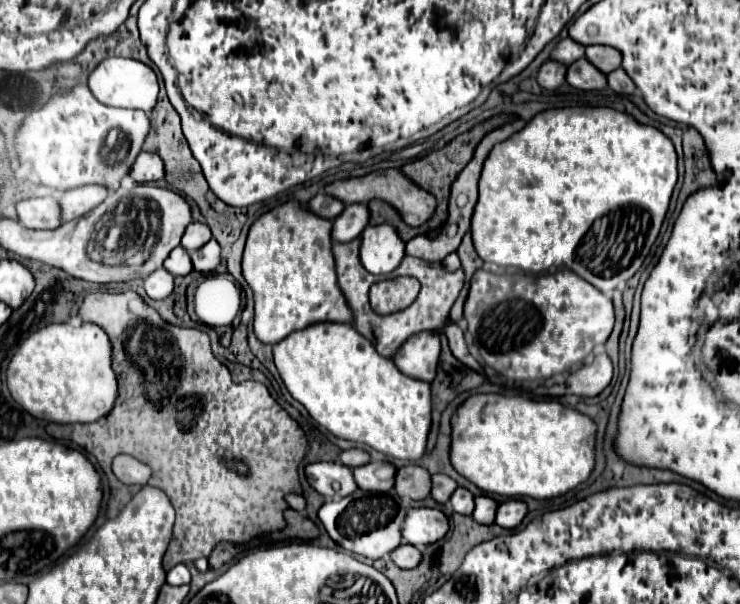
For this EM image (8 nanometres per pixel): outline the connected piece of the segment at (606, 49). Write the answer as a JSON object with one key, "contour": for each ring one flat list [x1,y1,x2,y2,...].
{"contour":[[587,46,585,56,603,74,609,74,621,66,621,54,611,46]]}

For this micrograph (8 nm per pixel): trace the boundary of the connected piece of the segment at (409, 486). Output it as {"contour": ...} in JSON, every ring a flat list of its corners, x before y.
{"contour":[[403,466,395,474,395,490,399,496,423,500,431,490,431,476,421,466]]}

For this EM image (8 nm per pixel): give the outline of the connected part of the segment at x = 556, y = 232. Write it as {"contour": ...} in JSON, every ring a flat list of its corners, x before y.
{"contour":[[575,106,575,108,555,108,535,114,527,126,507,138,505,142,499,142,491,154,487,156,487,162,483,164,483,174,479,178,479,200,473,212,471,220,471,234,473,244,483,262,493,262,503,268,521,268,527,272,543,272,551,266,555,268,569,268,595,288,599,288,603,294,611,294,619,282,627,282,643,264,645,256,649,254,661,224,665,220,665,214,669,210,671,194,677,184,677,154,673,150,673,142,659,132,653,126,639,124,633,116,625,112,617,112,613,108,589,108,589,106]]}

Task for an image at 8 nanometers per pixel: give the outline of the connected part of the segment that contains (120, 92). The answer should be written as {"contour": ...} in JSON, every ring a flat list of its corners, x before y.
{"contour":[[105,58,89,76,89,88,93,92,93,96,105,104,105,106,113,106,113,108,139,108,145,112,151,112,155,102,157,102,157,92,159,92,159,84,157,84,157,76,155,72,133,58]]}

